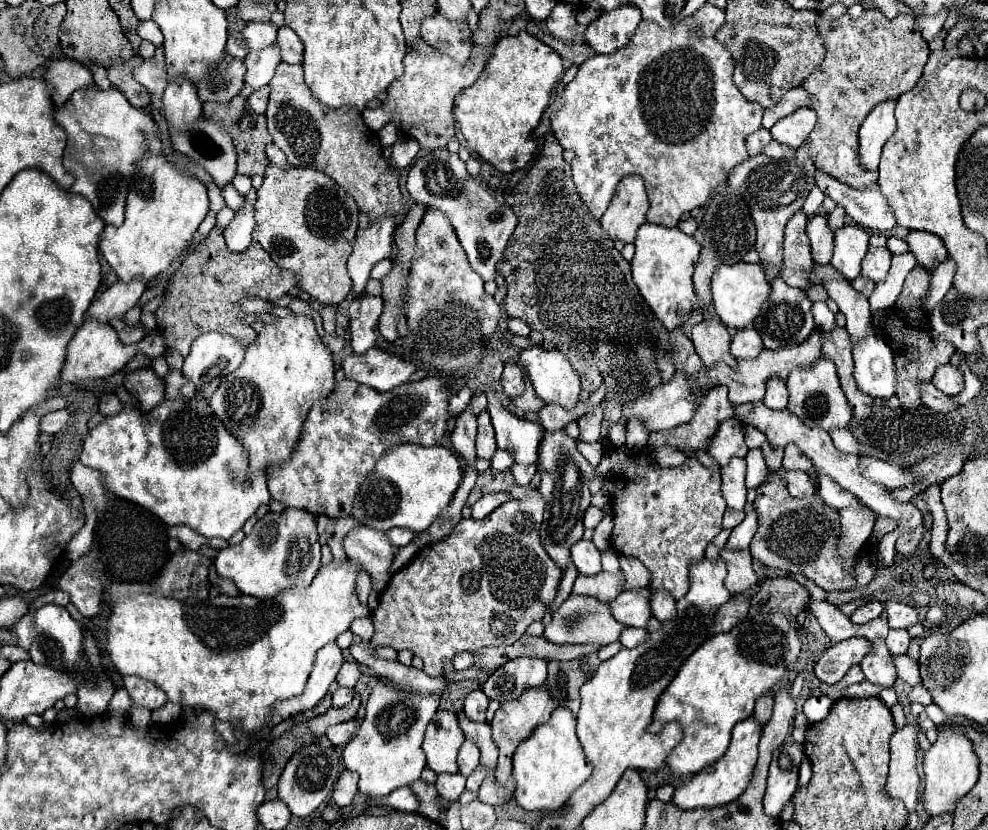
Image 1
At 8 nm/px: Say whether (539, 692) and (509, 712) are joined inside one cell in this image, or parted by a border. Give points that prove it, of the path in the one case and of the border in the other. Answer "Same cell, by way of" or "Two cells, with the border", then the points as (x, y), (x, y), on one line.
Same cell, by way of (530, 714)

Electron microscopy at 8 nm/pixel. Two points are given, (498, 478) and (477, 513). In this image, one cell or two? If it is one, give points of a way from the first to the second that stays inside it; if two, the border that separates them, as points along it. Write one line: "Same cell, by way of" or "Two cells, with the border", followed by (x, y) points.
Two cells, with the border (472, 507), (474, 506), (474, 503), (476, 503), (476, 501), (479, 501), (484, 495), (487, 495), (488, 493), (508, 492)

